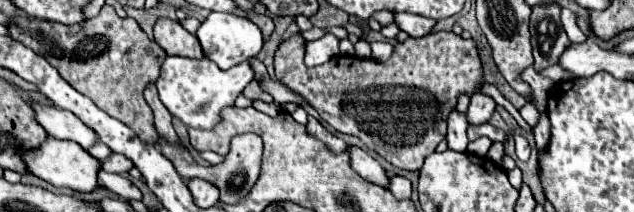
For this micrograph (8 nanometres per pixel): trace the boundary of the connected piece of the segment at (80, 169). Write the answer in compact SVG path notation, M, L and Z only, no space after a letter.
M49 136L39 148L27 150L21 156L23 156L25 168L29 174L33 174L53 186L65 186L65 188L73 188L79 192L91 192L99 186L97 172L99 172L101 164L87 150L83 150L77 142L63 142L63 140Z

